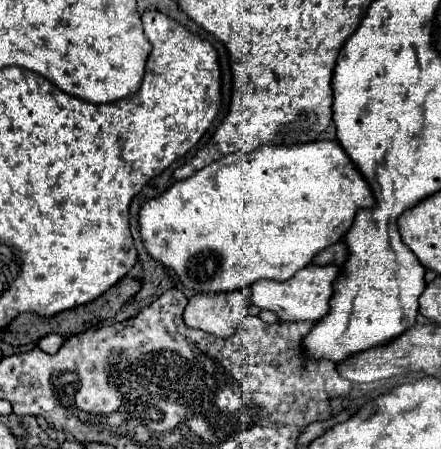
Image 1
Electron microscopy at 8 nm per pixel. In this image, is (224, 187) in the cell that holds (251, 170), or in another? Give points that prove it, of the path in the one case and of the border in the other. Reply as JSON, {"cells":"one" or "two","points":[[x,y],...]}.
{"cells":"one","points":[[242,183]]}

